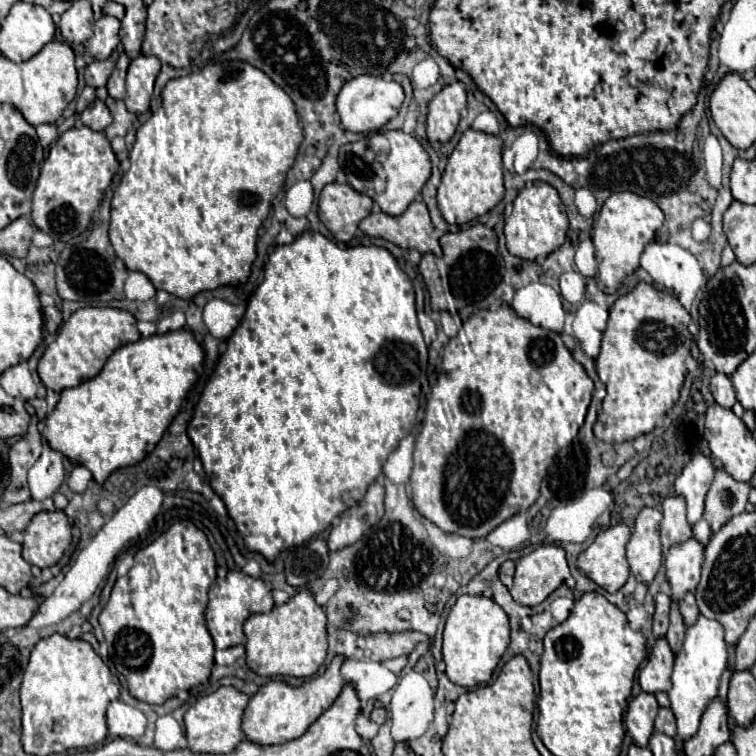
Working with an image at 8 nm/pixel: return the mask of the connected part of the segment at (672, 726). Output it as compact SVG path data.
M660 708L658 716L656 716L654 730L662 732L662 734L668 734L670 738L676 738L676 718L674 718L670 708Z

